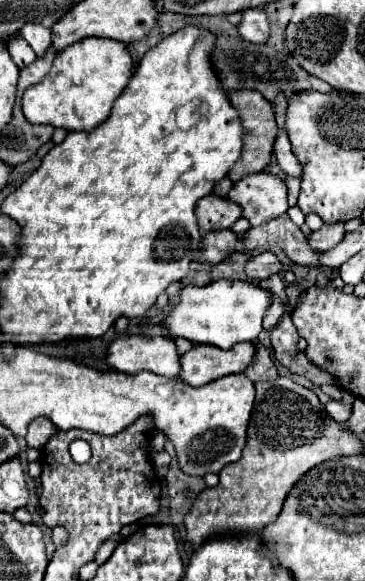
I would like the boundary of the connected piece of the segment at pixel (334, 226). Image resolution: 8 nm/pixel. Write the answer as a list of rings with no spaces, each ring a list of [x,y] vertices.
[[[324,223],[308,239],[310,239],[310,247],[314,251],[326,251],[326,249],[334,247],[336,243],[340,243],[340,239],[344,239],[344,235],[346,235],[344,223]]]

